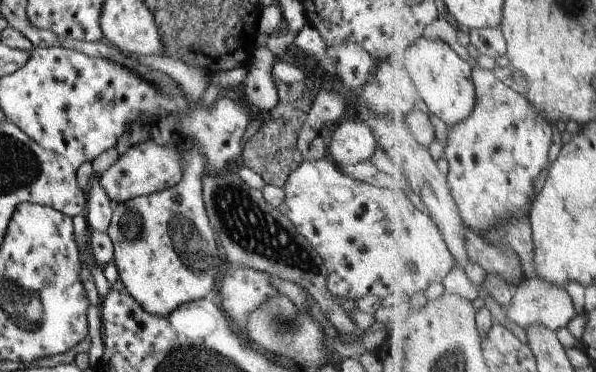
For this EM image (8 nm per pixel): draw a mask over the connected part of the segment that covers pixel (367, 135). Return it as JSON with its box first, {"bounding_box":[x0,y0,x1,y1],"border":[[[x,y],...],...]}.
{"bounding_box":[326,118,376,167],"border":[[[358,118],[336,122],[329,138],[326,155],[337,167],[368,161],[376,147],[371,130]]]}

